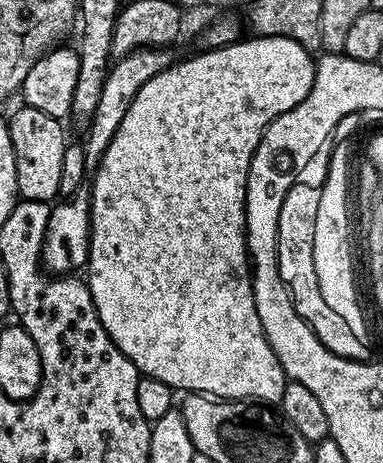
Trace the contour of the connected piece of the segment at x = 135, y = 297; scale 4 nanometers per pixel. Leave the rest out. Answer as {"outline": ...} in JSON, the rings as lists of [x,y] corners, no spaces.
{"outline":[[[246,38],[228,46],[205,49],[205,54],[196,54],[185,62],[173,61],[172,65],[158,72],[154,80],[146,80],[138,96],[134,96],[134,104],[130,104],[118,132],[114,134],[114,140],[110,140],[95,167],[96,175],[90,178],[92,231],[86,281],[98,320],[102,320],[102,328],[106,328],[110,340],[114,340],[114,344],[134,363],[141,375],[162,380],[176,392],[199,392],[217,400],[255,400],[261,404],[276,404],[284,394],[286,375],[278,356],[274,356],[270,348],[262,320],[258,320],[256,294],[252,291],[254,274],[250,269],[246,220],[248,175],[252,173],[252,157],[265,128],[282,116],[282,112],[290,112],[290,108],[294,108],[310,92],[316,75],[316,62],[306,47],[289,38]]]}

